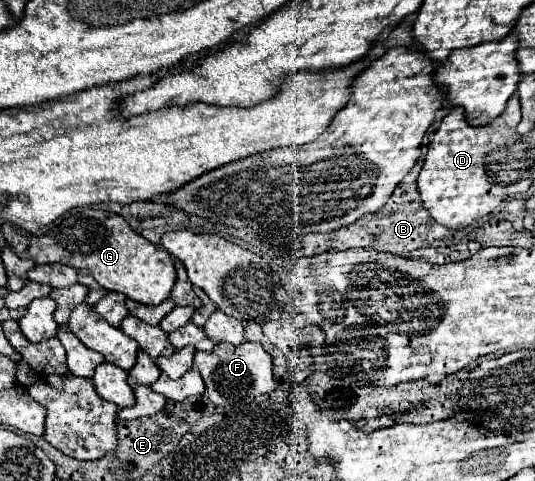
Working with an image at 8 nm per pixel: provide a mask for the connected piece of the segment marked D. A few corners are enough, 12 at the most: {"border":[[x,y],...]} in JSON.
{"border":[[441,120],[417,178],[437,224],[465,228],[515,188],[487,150],[515,128]]}

